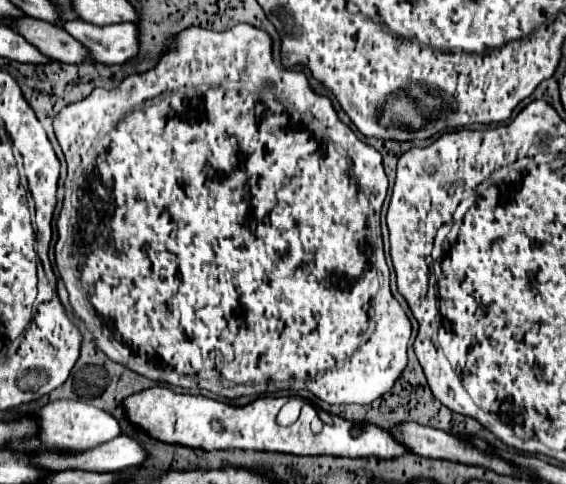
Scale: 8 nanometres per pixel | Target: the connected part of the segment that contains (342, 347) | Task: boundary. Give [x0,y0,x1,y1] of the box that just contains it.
[53,23,412,405]

